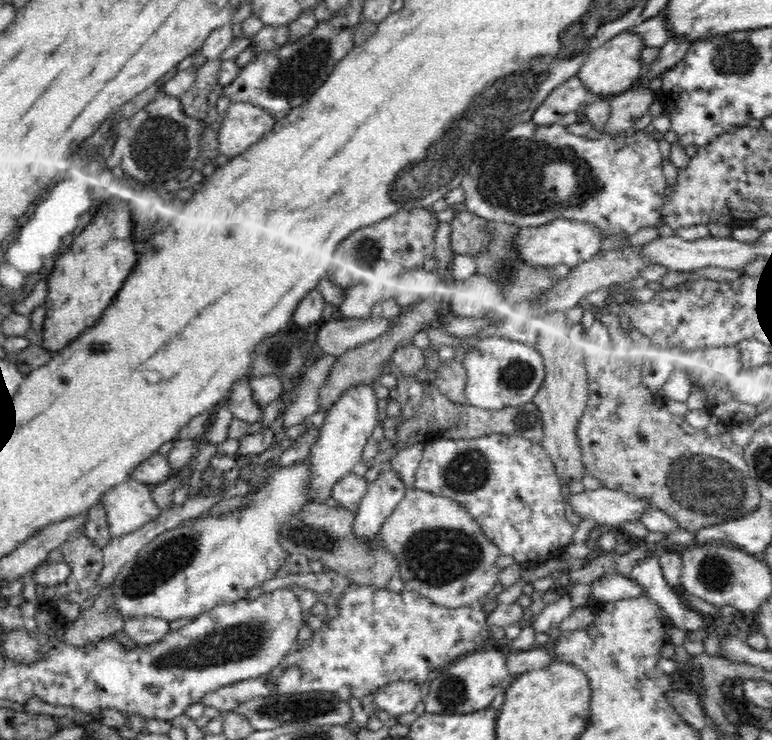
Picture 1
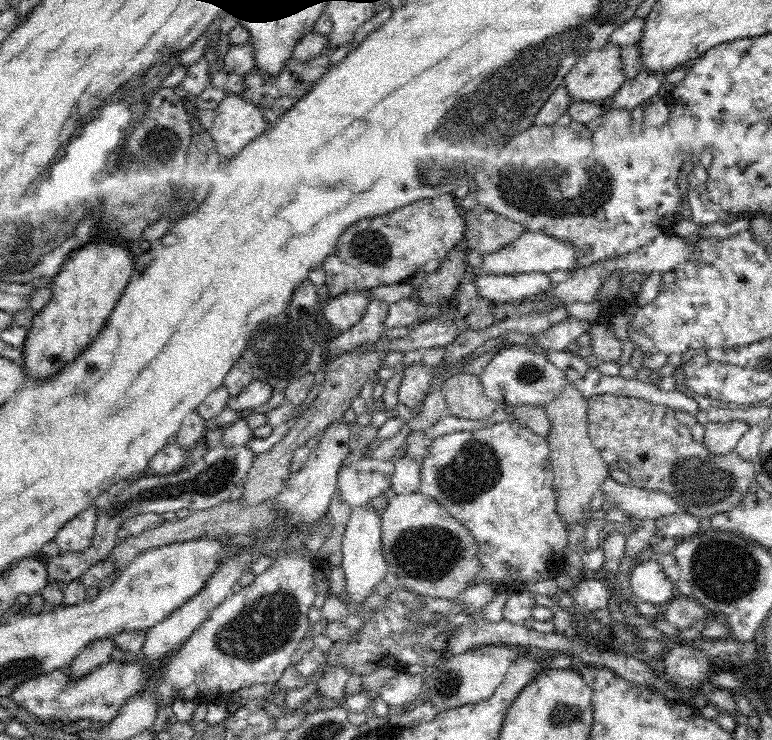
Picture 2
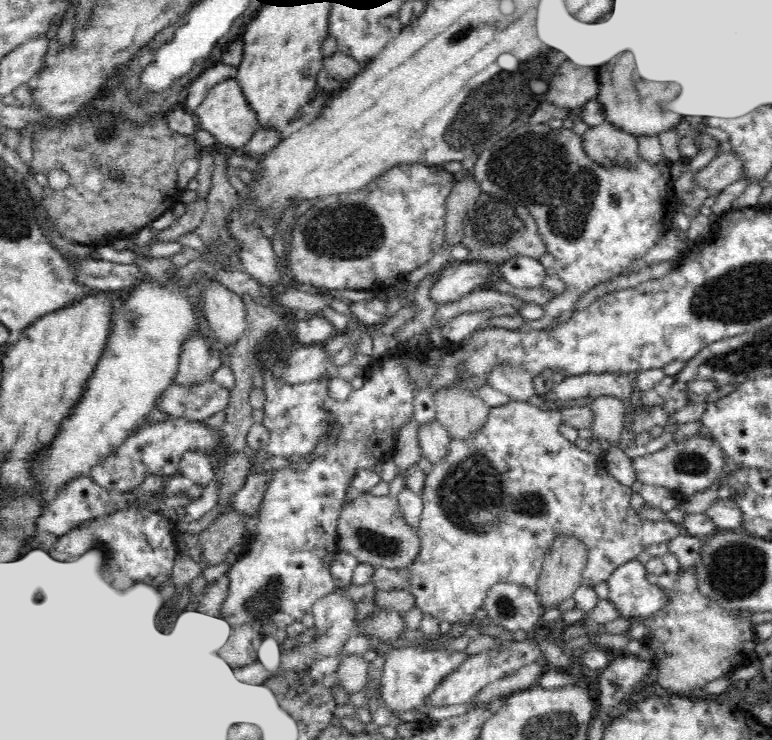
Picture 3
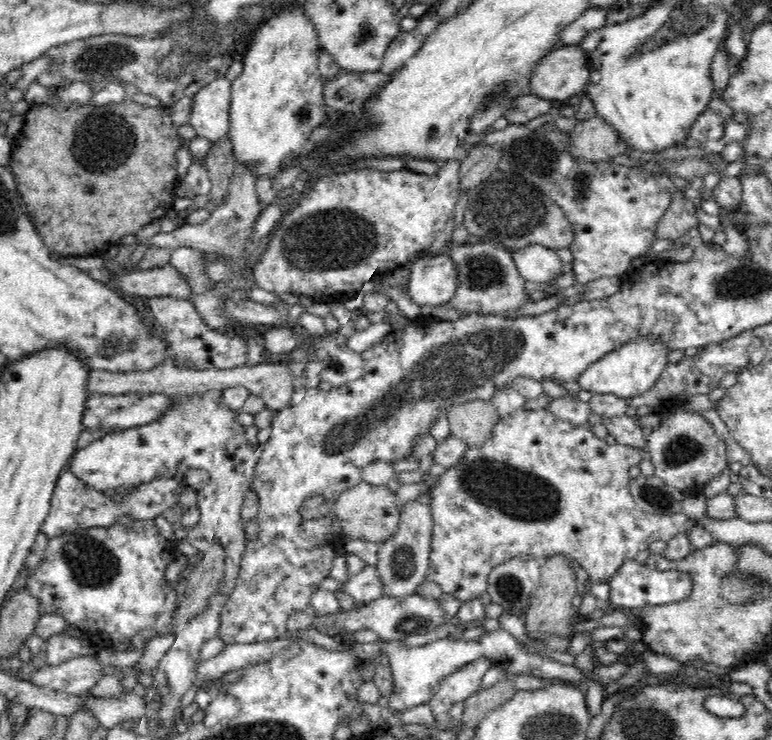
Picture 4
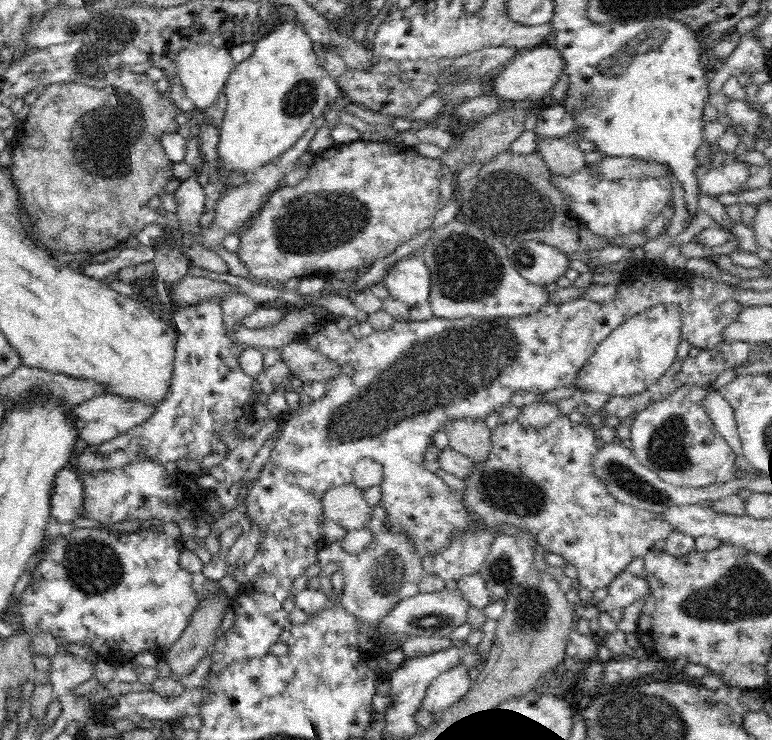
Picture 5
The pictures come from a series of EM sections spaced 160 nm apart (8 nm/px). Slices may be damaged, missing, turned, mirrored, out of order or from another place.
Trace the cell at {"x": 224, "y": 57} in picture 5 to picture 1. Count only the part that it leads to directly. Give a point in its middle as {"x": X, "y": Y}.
{"x": 245, "y": 125}

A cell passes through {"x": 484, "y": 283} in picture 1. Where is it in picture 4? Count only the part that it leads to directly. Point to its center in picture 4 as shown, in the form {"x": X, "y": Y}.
{"x": 538, "y": 263}

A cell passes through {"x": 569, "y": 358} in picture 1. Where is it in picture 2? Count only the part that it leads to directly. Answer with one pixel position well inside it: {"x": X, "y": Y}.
{"x": 579, "y": 469}

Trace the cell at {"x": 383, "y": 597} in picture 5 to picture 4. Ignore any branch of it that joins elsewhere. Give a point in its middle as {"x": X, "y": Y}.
{"x": 404, "y": 561}

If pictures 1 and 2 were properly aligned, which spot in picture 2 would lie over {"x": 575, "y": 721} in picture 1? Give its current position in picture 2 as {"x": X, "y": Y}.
{"x": 577, "y": 719}

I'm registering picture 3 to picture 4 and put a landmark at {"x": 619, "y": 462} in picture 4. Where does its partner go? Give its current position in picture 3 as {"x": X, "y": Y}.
{"x": 614, "y": 472}

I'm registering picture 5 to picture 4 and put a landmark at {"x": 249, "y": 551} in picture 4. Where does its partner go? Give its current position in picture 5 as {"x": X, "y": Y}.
{"x": 247, "y": 571}

